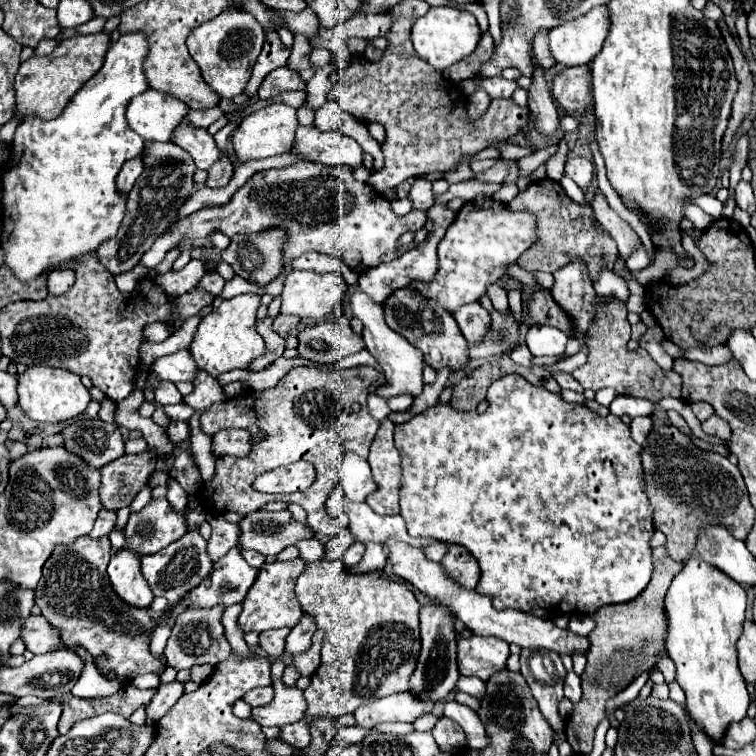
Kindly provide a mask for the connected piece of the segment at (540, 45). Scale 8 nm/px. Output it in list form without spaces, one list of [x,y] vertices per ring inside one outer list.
[[[542,31],[536,37],[536,41],[533,41],[533,52],[536,65],[538,63],[538,66],[542,67],[542,69],[554,67],[554,59],[552,59],[552,55],[548,51],[548,31]]]

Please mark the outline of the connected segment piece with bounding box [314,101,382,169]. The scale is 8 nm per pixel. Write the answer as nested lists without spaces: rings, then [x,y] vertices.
[[[326,101],[318,111],[314,119],[314,127],[320,131],[340,131],[352,139],[358,139],[364,153],[370,153],[374,157],[374,169],[382,169],[382,151],[380,143],[368,133],[368,127],[342,111],[338,101]]]

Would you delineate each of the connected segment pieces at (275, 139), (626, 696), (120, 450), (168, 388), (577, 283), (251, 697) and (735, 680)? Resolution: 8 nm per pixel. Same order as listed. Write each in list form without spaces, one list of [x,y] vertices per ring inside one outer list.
[[[272,103],[252,115],[248,115],[232,133],[232,147],[238,161],[252,161],[252,159],[264,159],[272,155],[280,155],[290,151],[294,141],[294,131],[298,127],[296,109],[284,105],[284,103]]]
[[[646,671],[646,673],[642,673],[640,677],[636,677],[622,693],[618,693],[616,697],[612,697],[612,699],[608,699],[608,707],[606,707],[606,715],[610,715],[610,713],[614,713],[616,709],[618,709],[618,705],[622,705],[624,701],[632,701],[634,697],[638,697],[638,693],[640,693],[640,689],[644,687],[644,683],[648,681],[648,677],[650,677],[650,673]]]
[[[80,419],[80,425],[72,423],[72,425],[64,427],[62,437],[64,437],[64,447],[70,453],[78,455],[90,467],[96,467],[96,469],[100,469],[102,465],[106,465],[106,463],[124,455],[124,439],[120,435],[116,423],[104,423],[100,419]]]
[[[160,381],[156,387],[156,401],[162,405],[174,405],[182,401],[182,395],[176,391],[176,385],[170,381]]]
[[[574,261],[554,273],[552,297],[564,311],[572,315],[574,331],[576,331],[574,337],[586,333],[592,321],[592,303],[602,299],[602,295],[598,295],[592,289],[586,263],[582,261]]]
[[[266,685],[266,687],[258,687],[258,689],[252,689],[248,691],[242,699],[252,705],[252,707],[262,707],[266,703],[270,703],[274,697],[274,691],[272,691],[272,685]]]
[[[690,557],[684,563],[684,569],[674,577],[666,601],[666,651],[670,659],[676,663],[676,681],[686,693],[686,707],[688,713],[702,725],[702,729],[712,737],[714,743],[722,739],[726,727],[732,721],[740,721],[746,717],[748,711],[748,691],[738,669],[736,657],[736,641],[742,633],[744,613],[746,613],[746,591],[740,583],[734,583],[728,575],[718,571],[714,565],[702,561],[700,557]]]

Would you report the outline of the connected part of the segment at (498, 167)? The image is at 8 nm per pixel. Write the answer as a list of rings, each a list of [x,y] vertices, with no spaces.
[[[498,161],[494,167],[490,167],[488,171],[484,173],[476,173],[474,179],[480,179],[480,181],[488,181],[488,183],[502,183],[506,177],[506,167],[502,161]]]

